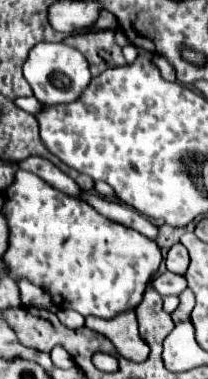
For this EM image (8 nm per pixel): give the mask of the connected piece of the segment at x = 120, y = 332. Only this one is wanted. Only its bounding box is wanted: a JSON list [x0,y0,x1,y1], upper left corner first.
[85,312,149,362]

